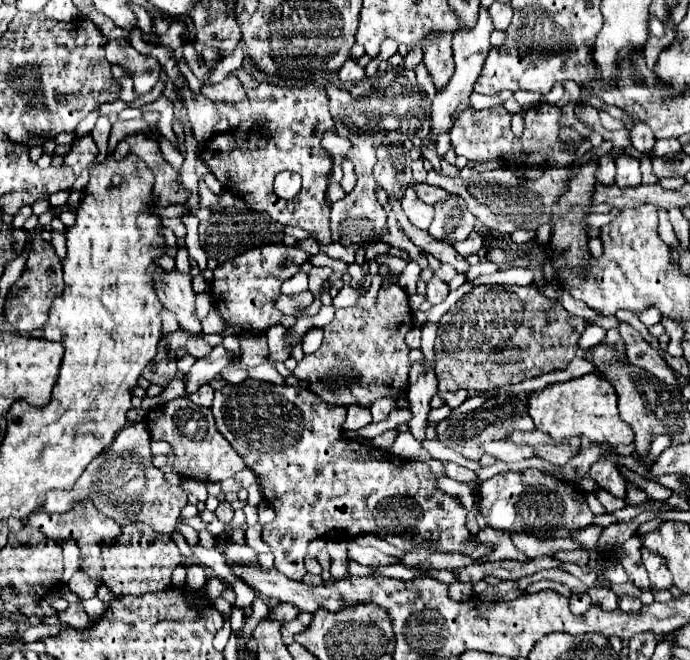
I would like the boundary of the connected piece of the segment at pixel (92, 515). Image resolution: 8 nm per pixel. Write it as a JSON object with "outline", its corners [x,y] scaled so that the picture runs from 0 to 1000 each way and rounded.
{"outline":[[[112,764],[97,779],[68,779],[68,776],[45,779],[39,794],[59,803],[68,815],[77,815],[77,818],[103,815],[117,833],[117,867],[123,867],[132,876],[143,876],[146,870],[146,830],[164,824],[164,818],[175,812],[175,800],[161,785],[149,782],[135,764]]]}

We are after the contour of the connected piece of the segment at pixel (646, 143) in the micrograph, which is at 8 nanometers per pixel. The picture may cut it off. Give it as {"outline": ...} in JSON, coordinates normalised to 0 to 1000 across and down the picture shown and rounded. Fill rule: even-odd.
{"outline":[[[932,185],[920,188],[920,191],[914,194],[914,215],[917,215],[920,227],[935,230],[935,233],[943,230],[943,224],[946,224],[946,218],[949,218],[946,197],[943,197],[938,188],[932,188]]]}

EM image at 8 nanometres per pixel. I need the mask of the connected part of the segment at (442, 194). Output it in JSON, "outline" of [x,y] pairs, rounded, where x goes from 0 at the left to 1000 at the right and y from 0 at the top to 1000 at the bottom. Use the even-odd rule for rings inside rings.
{"outline":[[[604,279],[604,297],[616,306],[616,309],[633,309],[651,300],[651,294],[636,285],[636,282],[622,282],[622,279]]]}

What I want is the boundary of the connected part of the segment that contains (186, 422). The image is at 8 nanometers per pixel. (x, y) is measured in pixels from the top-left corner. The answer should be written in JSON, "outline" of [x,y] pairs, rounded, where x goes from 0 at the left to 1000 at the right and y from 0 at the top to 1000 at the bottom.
{"outline":[[[254,603],[222,618],[210,636],[222,670],[239,667],[248,673],[251,688],[257,691],[254,715],[265,724],[280,724],[288,730],[323,730],[355,709],[349,691],[314,655],[306,618],[283,615],[274,603]]]}

